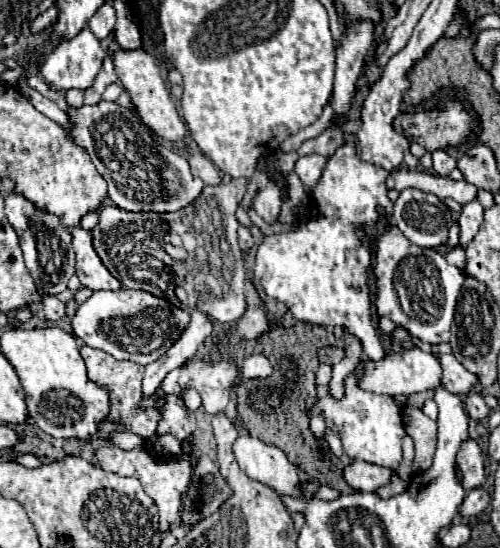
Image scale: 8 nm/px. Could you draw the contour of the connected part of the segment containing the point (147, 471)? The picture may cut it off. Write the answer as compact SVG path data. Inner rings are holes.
M107 444L107 446L95 450L95 462L99 468L103 468L107 472L115 472L119 476L135 476L141 482L143 490L149 494L149 498L153 498L153 502L159 510L159 530L167 530L173 522L179 520L179 512L181 512L181 504L183 504L181 498L183 498L183 492L187 492L191 474L193 474L189 452L165 458L165 456L153 456L153 452L147 444L133 448L129 452Z

